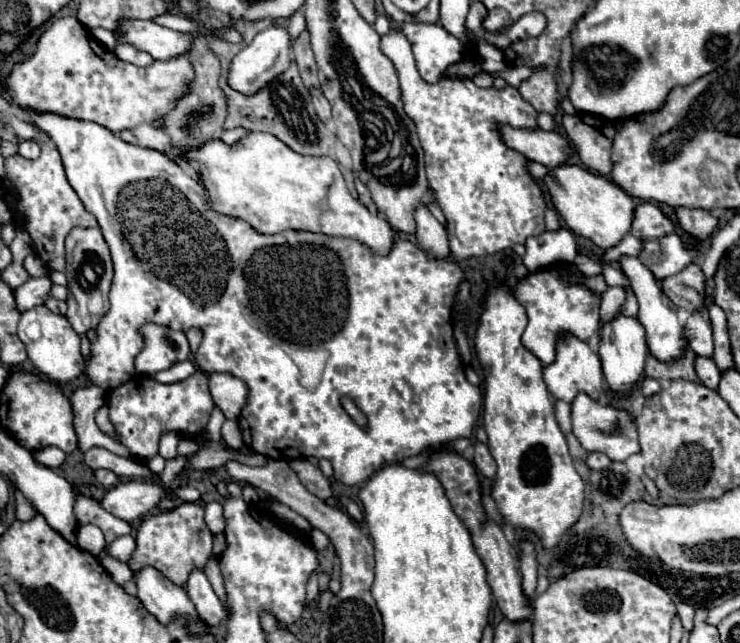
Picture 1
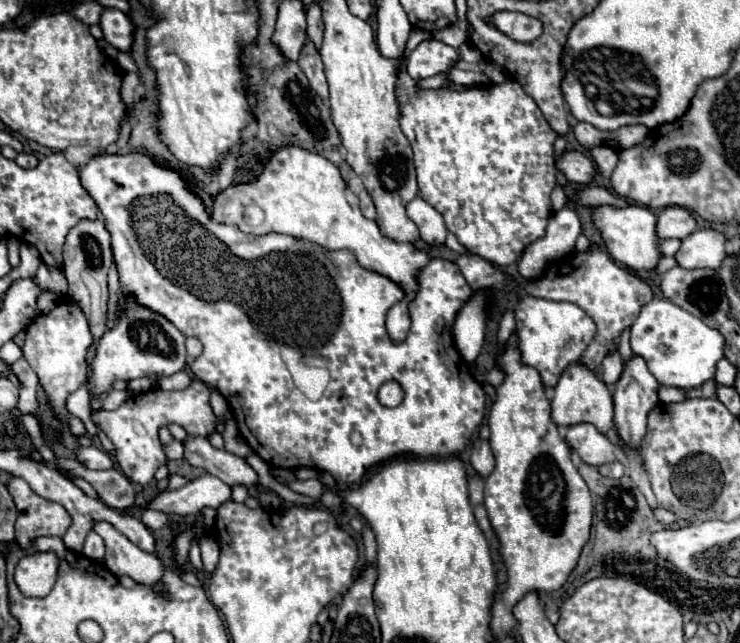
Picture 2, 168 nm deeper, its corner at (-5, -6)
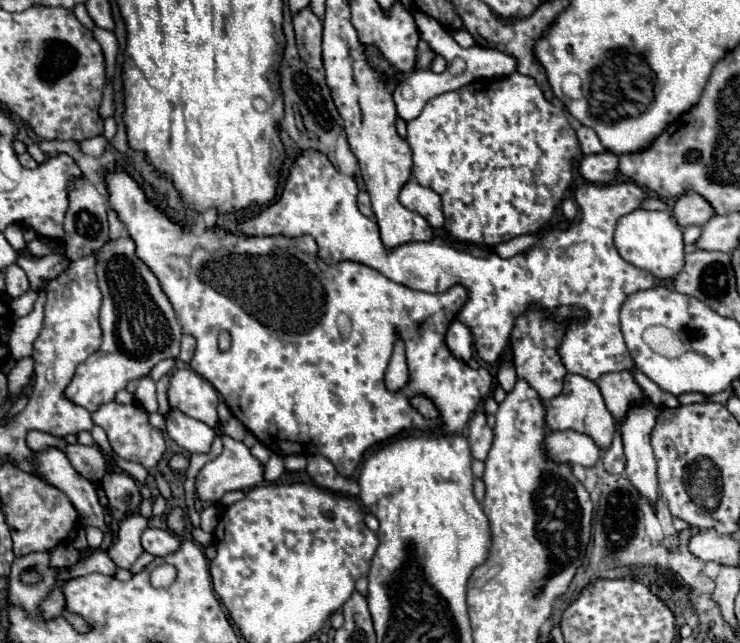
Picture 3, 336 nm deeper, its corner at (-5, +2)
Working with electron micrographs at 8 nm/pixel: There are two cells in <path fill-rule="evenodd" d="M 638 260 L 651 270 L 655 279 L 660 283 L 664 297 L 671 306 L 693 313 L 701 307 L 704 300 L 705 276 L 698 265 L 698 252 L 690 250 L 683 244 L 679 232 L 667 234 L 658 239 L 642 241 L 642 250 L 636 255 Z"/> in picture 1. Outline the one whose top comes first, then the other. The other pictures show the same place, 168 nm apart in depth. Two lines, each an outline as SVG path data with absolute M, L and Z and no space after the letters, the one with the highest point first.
M679 232L667 234L658 239L642 241L642 250L636 257L651 270L658 282L681 272L685 266L699 260L695 249L690 250L684 246Z
M697 262L660 281L664 297L671 306L693 313L704 300L705 276Z

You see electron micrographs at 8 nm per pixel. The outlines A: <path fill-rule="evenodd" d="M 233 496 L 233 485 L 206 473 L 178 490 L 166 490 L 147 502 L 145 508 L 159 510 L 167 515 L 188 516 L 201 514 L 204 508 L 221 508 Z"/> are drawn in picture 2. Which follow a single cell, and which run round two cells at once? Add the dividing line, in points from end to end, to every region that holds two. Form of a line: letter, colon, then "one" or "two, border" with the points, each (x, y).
A: one

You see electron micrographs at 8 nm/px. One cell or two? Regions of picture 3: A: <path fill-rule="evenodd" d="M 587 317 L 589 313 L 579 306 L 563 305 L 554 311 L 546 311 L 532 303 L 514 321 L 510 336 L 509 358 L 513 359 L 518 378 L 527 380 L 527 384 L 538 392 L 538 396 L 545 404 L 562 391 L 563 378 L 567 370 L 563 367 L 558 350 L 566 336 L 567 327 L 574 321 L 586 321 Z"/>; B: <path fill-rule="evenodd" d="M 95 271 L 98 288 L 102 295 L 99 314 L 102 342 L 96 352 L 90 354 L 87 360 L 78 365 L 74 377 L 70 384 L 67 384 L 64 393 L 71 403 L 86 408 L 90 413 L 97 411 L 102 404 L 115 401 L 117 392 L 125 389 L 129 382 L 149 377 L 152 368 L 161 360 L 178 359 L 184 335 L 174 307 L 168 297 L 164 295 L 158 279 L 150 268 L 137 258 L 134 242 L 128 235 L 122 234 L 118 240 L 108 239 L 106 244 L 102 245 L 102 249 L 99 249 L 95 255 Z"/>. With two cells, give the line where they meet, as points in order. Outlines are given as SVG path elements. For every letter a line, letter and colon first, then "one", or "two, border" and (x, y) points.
A: one
B: one

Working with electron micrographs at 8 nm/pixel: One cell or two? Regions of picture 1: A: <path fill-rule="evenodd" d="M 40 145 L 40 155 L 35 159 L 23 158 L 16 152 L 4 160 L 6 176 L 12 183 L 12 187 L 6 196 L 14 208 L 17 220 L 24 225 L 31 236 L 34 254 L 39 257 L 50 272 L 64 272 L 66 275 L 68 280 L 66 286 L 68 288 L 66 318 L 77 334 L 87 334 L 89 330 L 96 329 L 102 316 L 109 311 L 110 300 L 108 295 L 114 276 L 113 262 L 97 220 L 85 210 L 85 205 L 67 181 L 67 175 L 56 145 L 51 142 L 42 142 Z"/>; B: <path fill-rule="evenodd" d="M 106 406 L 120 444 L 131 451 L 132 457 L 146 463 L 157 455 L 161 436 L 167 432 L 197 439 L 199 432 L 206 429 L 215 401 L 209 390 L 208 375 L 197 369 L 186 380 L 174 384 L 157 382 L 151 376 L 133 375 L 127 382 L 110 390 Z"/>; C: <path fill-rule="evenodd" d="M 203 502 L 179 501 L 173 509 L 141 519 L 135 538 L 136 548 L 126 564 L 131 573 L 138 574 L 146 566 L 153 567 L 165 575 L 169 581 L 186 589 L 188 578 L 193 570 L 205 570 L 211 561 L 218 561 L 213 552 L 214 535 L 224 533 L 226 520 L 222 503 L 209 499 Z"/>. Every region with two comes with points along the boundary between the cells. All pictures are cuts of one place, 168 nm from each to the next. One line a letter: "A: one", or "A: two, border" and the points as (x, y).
A: two, border (97, 227), (74, 228), (65, 237), (63, 242), (65, 250), (64, 271)
B: one
C: two, border (204, 504), (203, 518), (206, 526), (214, 534)

